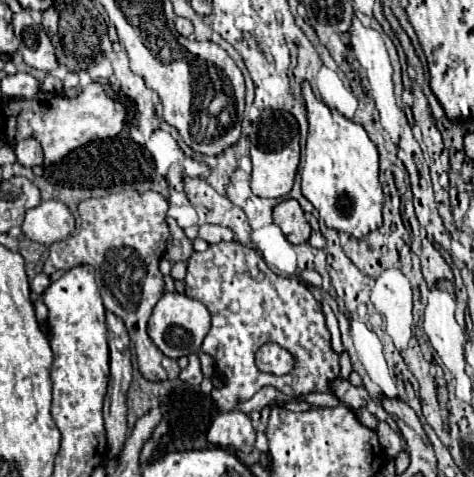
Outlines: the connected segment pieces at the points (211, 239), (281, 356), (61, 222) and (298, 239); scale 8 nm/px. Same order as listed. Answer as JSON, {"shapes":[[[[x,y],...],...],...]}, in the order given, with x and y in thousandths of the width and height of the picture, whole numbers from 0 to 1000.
{"shapes":[[[[432,468],[432,472],[420,476],[420,497],[432,501],[441,514],[449,514],[449,509],[462,509],[462,505],[487,505],[492,488],[487,488],[487,480]]],[[[563,719],[542,736],[542,769],[563,782],[601,786],[618,774],[618,748],[584,719]]],[[[103,417],[57,442],[44,484],[78,509],[112,514],[158,484],[158,455],[133,421]]],[[[605,417],[576,438],[576,463],[593,476],[605,505],[618,514],[648,509],[656,493],[656,472],[639,451],[639,438],[622,417]]]]}

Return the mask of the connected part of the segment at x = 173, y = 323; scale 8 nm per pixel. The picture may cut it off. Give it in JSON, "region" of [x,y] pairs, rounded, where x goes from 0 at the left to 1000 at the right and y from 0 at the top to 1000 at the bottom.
{"region":[[[365,610],[365,614],[348,614],[327,639],[323,660],[314,669],[314,706],[352,748],[373,753],[382,744],[416,740],[441,686],[445,686],[445,660],[437,644],[416,627]]]}

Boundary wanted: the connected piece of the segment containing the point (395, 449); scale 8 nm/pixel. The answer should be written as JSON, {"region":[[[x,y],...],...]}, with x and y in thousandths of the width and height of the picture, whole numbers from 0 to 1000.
{"region":[[[800,883],[800,891],[795,891],[791,904],[795,904],[795,916],[800,916],[804,937],[812,941],[812,950],[816,950],[821,958],[833,958],[833,954],[850,941],[846,916],[842,916],[812,883]]]}

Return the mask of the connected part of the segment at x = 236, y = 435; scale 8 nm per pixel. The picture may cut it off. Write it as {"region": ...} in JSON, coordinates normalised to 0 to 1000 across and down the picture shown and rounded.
{"region":[[[483,862],[454,874],[437,920],[466,937],[496,937],[500,945],[530,950],[538,933],[538,899],[530,874],[513,862]]]}

